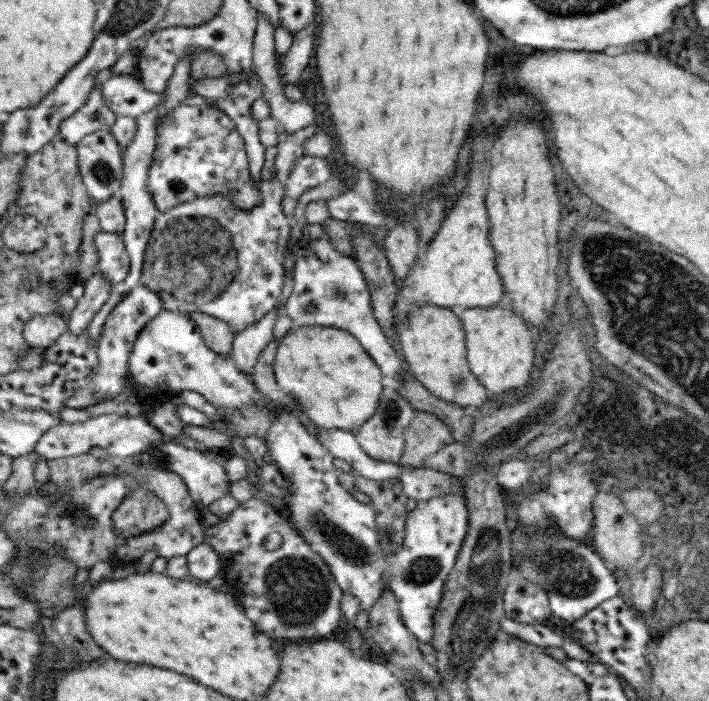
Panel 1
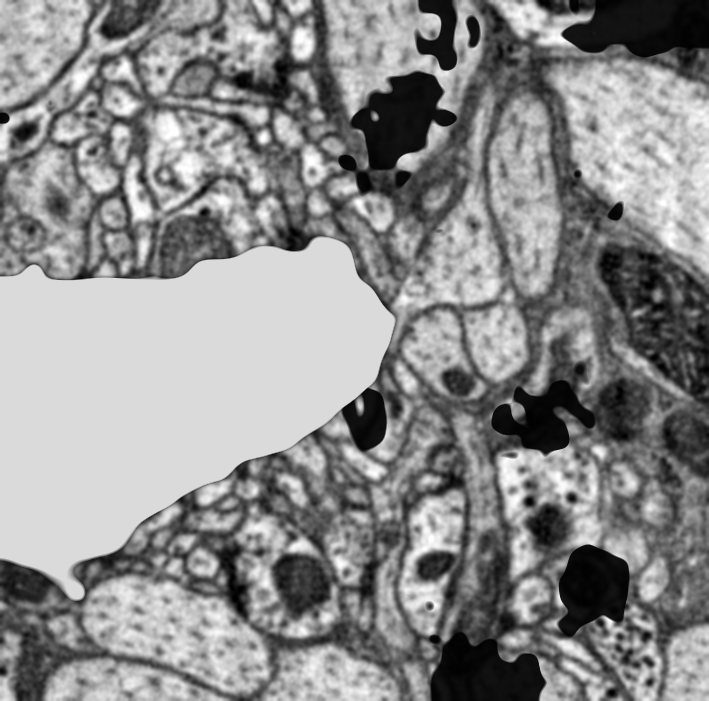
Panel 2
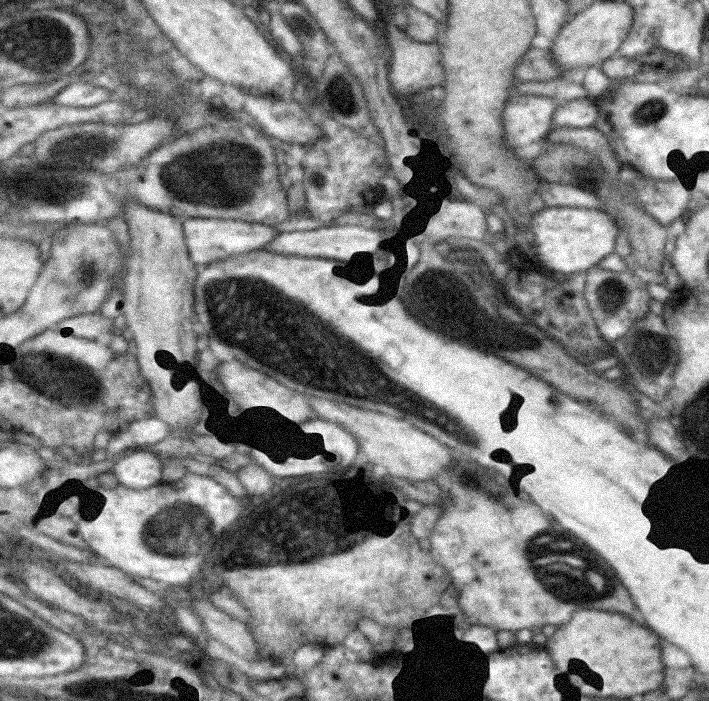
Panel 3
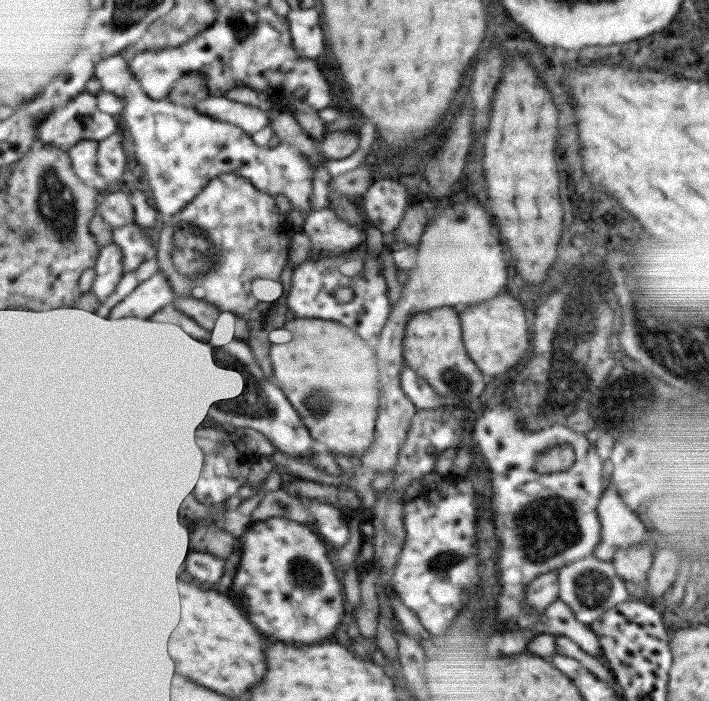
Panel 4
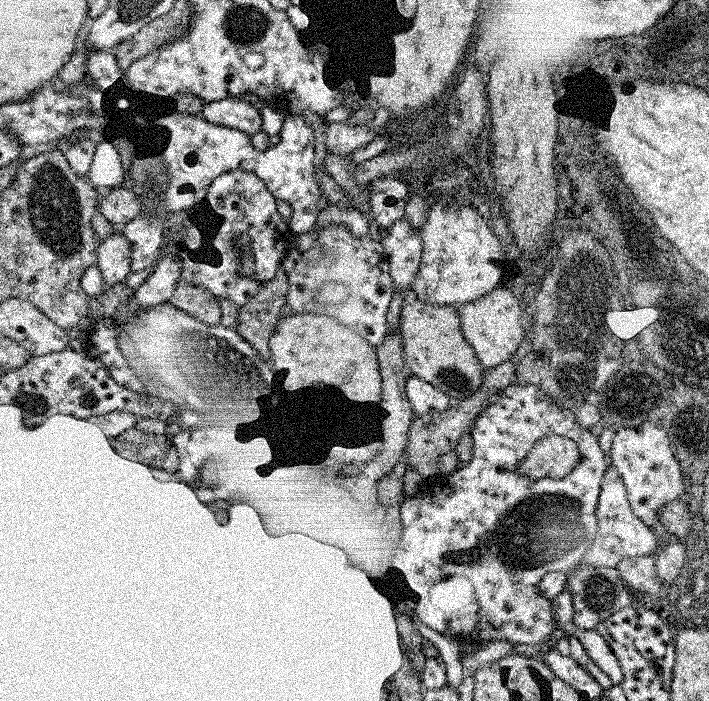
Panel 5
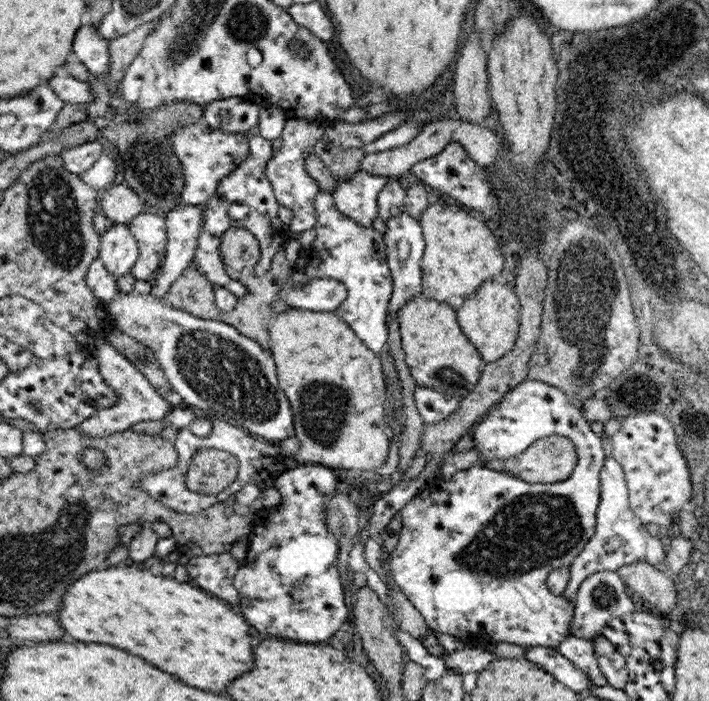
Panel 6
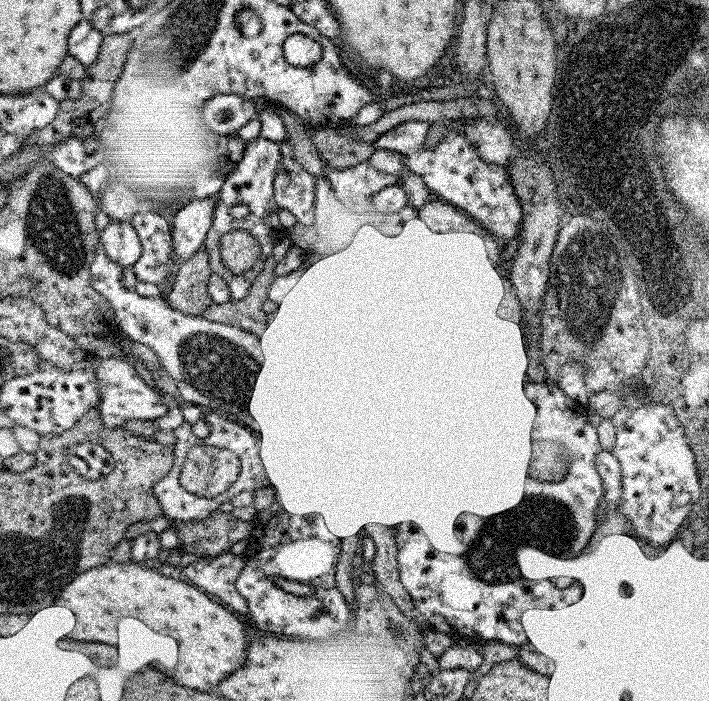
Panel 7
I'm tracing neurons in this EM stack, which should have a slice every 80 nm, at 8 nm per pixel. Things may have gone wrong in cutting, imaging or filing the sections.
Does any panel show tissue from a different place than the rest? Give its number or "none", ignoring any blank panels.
3

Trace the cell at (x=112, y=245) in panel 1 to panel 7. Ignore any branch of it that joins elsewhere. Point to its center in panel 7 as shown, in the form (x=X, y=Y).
(x=155, y=263)

